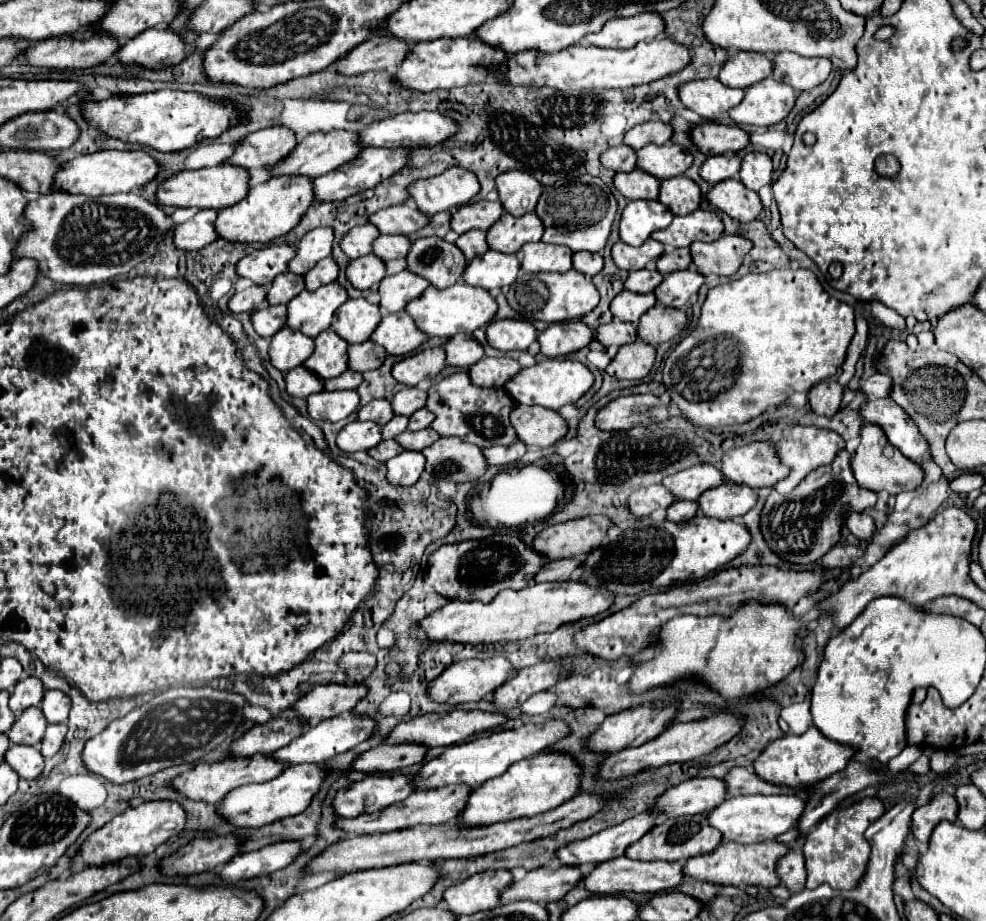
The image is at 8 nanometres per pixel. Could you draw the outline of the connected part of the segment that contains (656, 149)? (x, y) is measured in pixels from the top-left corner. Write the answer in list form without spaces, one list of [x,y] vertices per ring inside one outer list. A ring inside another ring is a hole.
[[[663,144],[663,146],[647,146],[637,150],[637,166],[655,176],[657,180],[673,178],[683,174],[693,162],[691,152],[677,144]]]

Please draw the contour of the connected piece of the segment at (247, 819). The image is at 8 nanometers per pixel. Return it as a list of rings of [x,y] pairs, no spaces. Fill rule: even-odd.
[[[301,764],[285,768],[277,778],[263,784],[247,784],[227,792],[227,796],[219,802],[217,814],[235,828],[261,828],[265,824],[301,814],[311,798],[319,792],[325,778],[325,764]]]

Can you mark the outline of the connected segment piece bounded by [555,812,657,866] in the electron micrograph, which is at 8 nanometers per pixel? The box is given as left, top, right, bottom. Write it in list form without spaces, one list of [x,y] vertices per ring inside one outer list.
[[[643,812],[631,820],[625,820],[623,824],[605,828],[595,836],[575,840],[555,850],[555,856],[565,866],[589,866],[623,856],[629,844],[637,842],[645,832],[649,832],[655,826],[655,820],[657,820],[655,814]]]

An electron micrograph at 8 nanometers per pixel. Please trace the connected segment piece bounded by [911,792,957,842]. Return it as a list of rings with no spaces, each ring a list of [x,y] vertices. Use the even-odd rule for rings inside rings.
[[[947,792],[937,794],[935,798],[931,798],[925,806],[919,806],[913,816],[911,816],[911,832],[917,840],[927,842],[935,824],[939,824],[941,820],[949,820],[955,822],[957,816],[957,804],[955,798]]]

